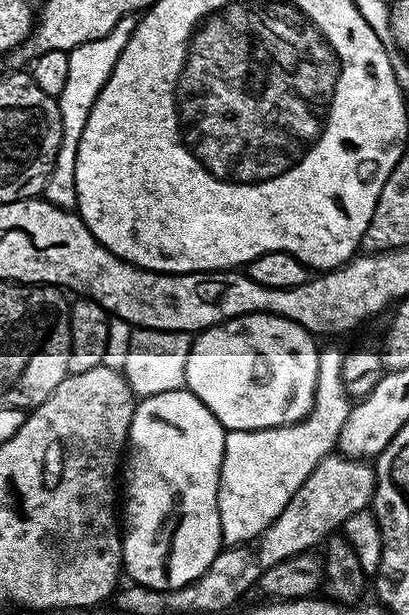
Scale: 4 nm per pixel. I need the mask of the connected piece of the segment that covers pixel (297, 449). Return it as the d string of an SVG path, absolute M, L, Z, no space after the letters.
M322 348L319 352L319 375L317 376L317 386L315 387L315 399L313 406L308 415L301 421L297 421L293 425L280 425L279 427L271 427L270 429L234 429L226 432L225 435L225 454L223 455L223 463L221 464L221 482L219 483L219 491L217 492L217 502L219 503L219 523L221 524L221 540L226 546L244 545L246 541L254 541L255 538L264 529L267 528L278 517L288 505L288 501L300 489L300 485L315 471L315 467L320 461L332 454L338 448L337 440L343 431L343 423L347 423L347 415L351 408L351 398L347 392L347 357L343 352L337 349Z

